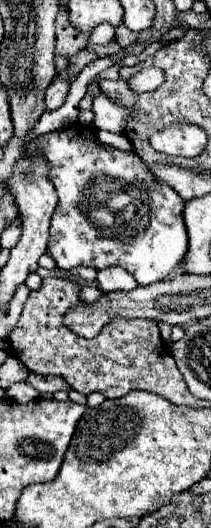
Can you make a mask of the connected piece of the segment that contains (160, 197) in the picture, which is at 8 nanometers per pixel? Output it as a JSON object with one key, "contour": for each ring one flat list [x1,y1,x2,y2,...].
{"contour":[[82,123,40,135,30,149,46,155,52,167,50,181,58,191,48,253,54,255,60,269,120,265,134,275,138,285,150,285,182,265,188,247,182,219,184,199,172,187,156,183,136,153,100,143,96,129]]}

